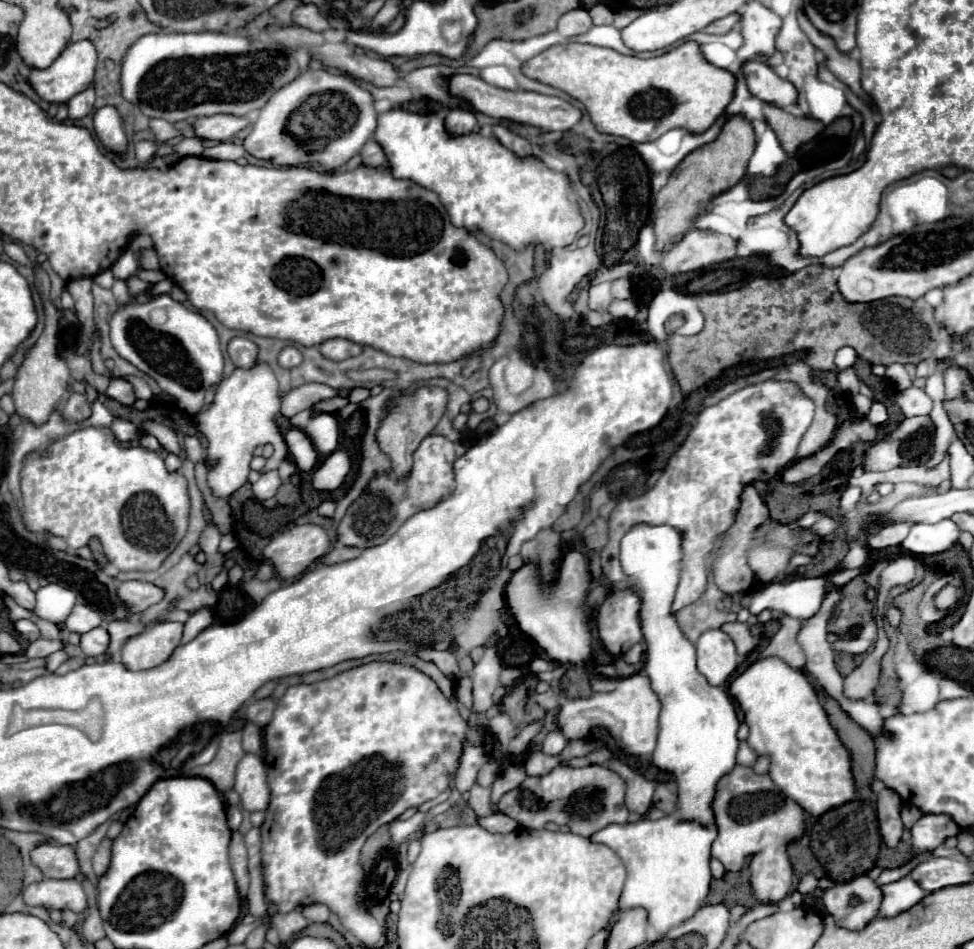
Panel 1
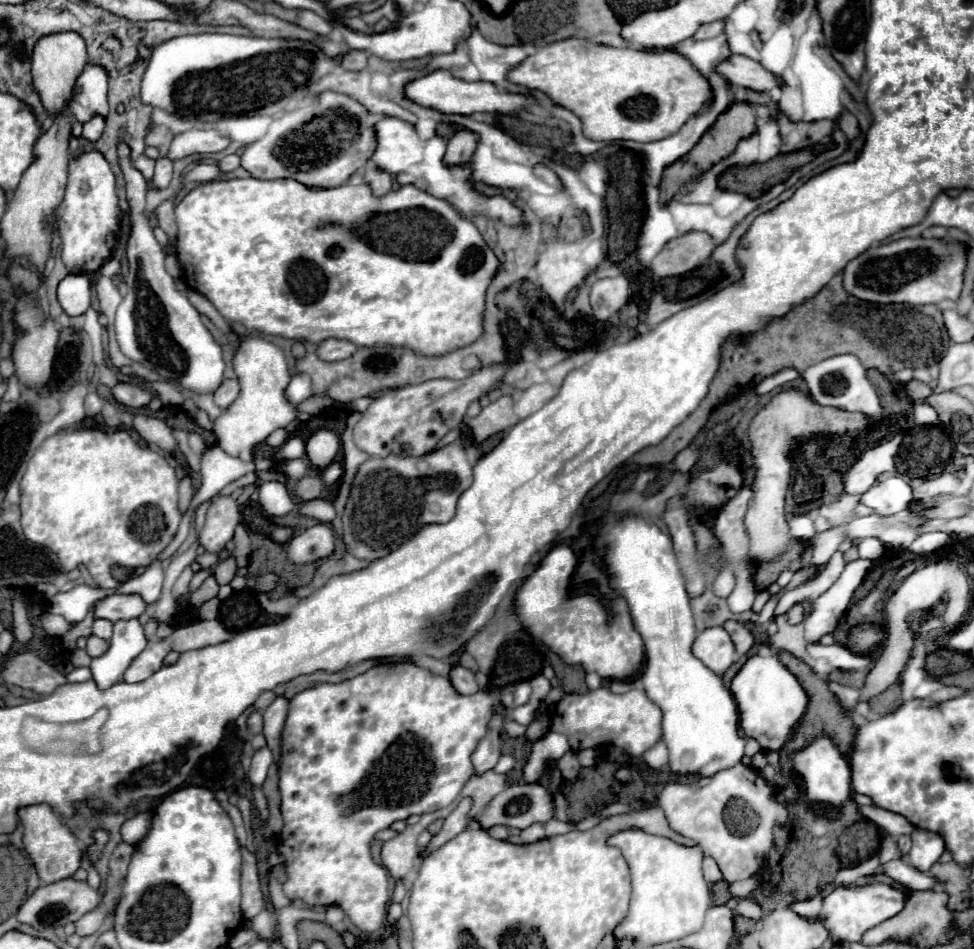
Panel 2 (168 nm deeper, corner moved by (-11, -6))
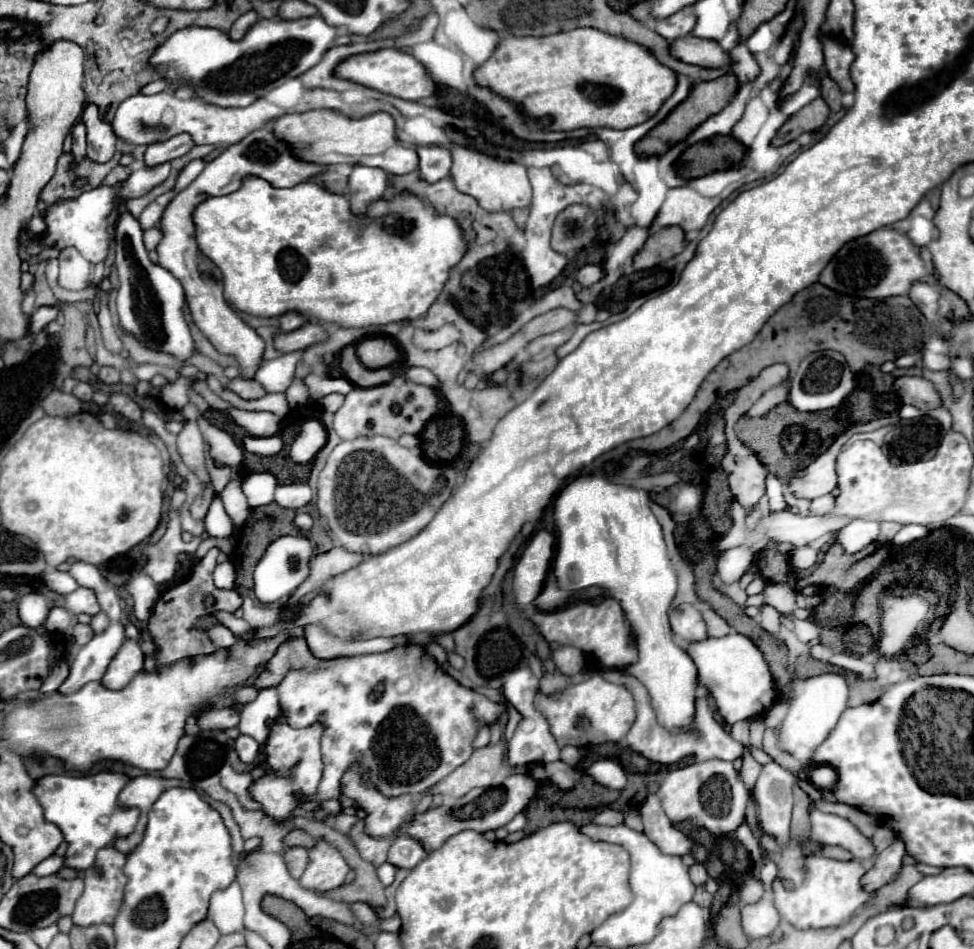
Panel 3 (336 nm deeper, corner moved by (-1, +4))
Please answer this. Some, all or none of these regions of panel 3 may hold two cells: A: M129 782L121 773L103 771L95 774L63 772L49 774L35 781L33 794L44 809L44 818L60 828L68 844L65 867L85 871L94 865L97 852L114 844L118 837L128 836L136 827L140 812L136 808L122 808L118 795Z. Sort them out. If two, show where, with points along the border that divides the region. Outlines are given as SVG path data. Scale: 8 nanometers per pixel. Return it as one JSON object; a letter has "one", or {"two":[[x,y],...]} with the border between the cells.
{"A":"one"}

